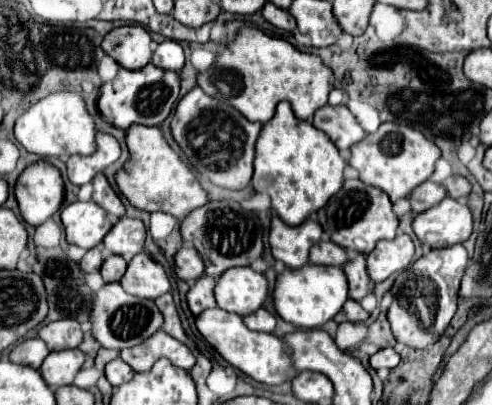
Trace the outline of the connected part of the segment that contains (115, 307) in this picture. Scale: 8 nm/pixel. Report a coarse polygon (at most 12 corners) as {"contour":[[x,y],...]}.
{"contour":[[105,283],[91,333],[105,349],[143,343],[163,325],[151,299]]}

